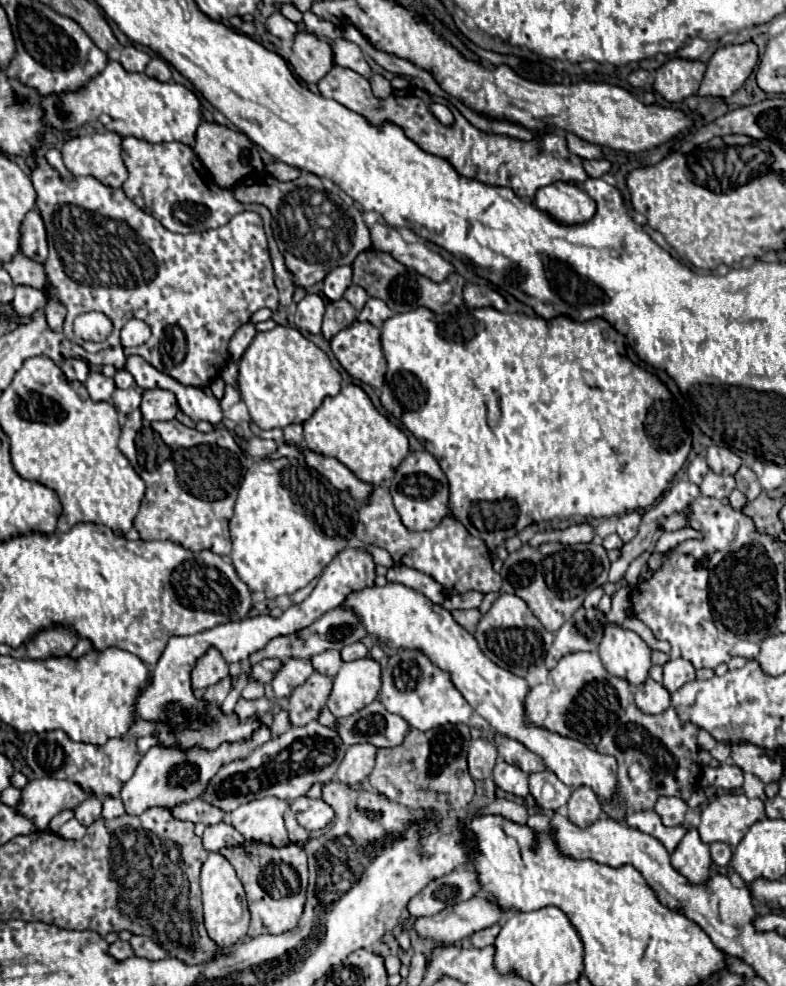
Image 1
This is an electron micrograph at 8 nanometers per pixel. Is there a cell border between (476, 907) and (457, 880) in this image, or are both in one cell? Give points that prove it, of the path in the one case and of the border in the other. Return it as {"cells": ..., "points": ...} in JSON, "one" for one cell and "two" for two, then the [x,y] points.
{"cells":"two","points":[[412,920],[416,920],[418,917],[437,915],[446,907],[462,903],[462,901],[467,901],[474,897],[474,895],[482,893]]}

